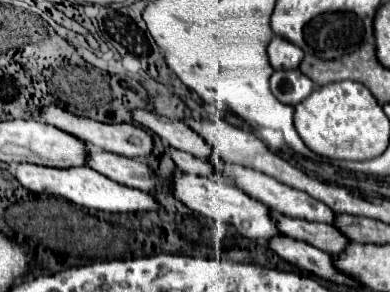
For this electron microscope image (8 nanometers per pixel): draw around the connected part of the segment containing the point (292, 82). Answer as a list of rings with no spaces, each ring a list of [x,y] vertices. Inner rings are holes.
[[[278,70],[270,78],[272,94],[282,102],[296,106],[314,90],[314,82],[300,70]]]

